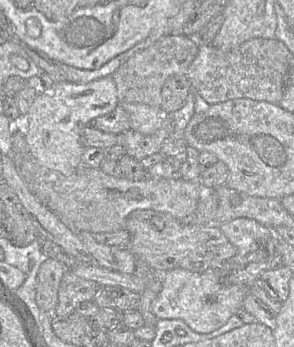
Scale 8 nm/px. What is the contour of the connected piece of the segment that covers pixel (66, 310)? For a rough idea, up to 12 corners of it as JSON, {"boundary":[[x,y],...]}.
{"boundary":[[66,270],[53,314],[69,316],[93,301],[97,283]]}

